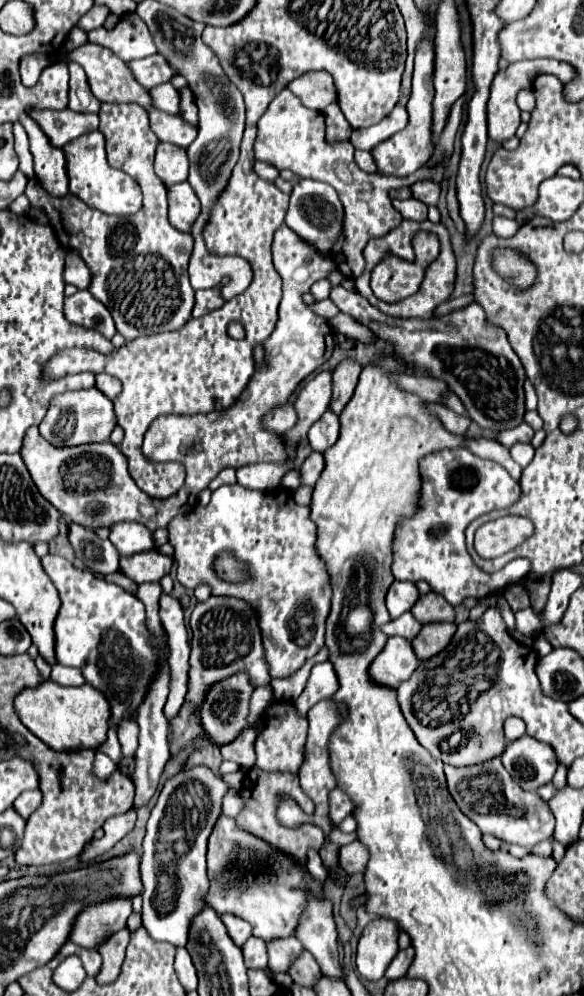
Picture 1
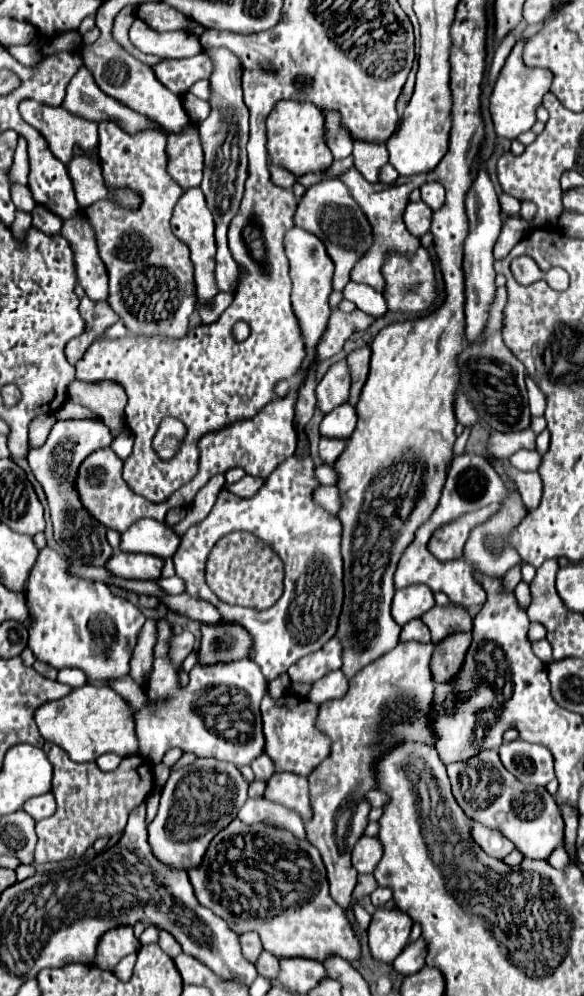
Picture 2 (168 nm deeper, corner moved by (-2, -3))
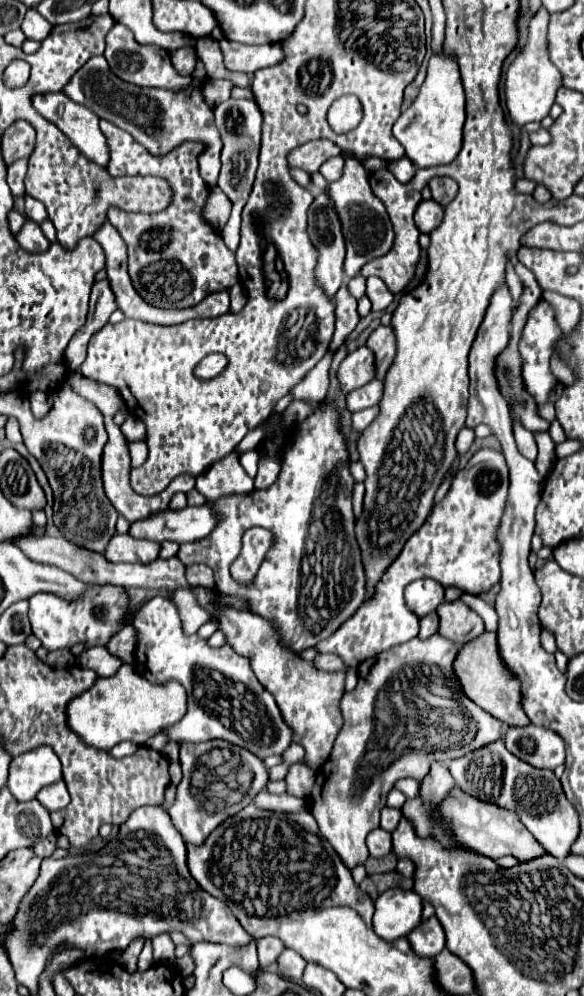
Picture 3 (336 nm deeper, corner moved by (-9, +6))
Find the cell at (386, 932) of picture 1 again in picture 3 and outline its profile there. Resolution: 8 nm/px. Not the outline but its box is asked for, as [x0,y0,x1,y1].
[373,889,421,941]

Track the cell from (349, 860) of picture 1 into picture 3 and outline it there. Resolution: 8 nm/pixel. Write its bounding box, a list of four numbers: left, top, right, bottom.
[367,829,391,859]

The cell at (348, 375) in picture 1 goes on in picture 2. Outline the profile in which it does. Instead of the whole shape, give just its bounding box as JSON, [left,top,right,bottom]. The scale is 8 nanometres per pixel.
[346,346,370,406]

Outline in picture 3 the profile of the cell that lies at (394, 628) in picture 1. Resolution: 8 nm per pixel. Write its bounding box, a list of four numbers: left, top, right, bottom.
[419,613,439,639]

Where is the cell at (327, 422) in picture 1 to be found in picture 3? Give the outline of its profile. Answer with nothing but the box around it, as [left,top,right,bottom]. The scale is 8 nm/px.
[347,381,383,413]

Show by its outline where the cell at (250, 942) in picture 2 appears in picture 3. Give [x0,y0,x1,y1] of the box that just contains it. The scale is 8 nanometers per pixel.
[257,937,283,967]

